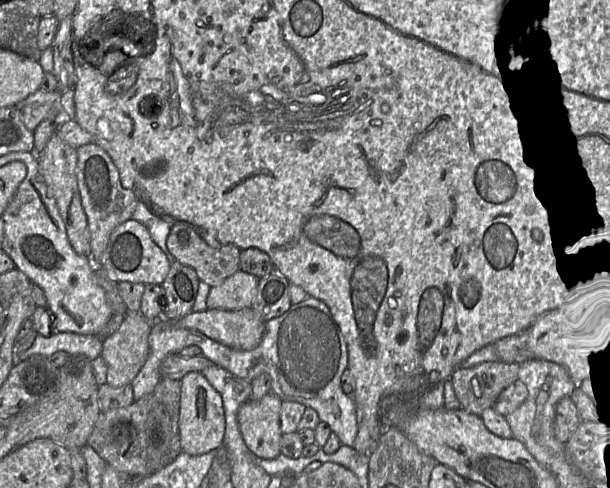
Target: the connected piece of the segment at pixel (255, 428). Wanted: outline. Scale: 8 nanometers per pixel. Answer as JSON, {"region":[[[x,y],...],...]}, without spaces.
{"region":[[[273,392],[260,400],[250,399],[237,415],[239,429],[247,447],[259,458],[274,459],[280,453],[282,400]]]}

